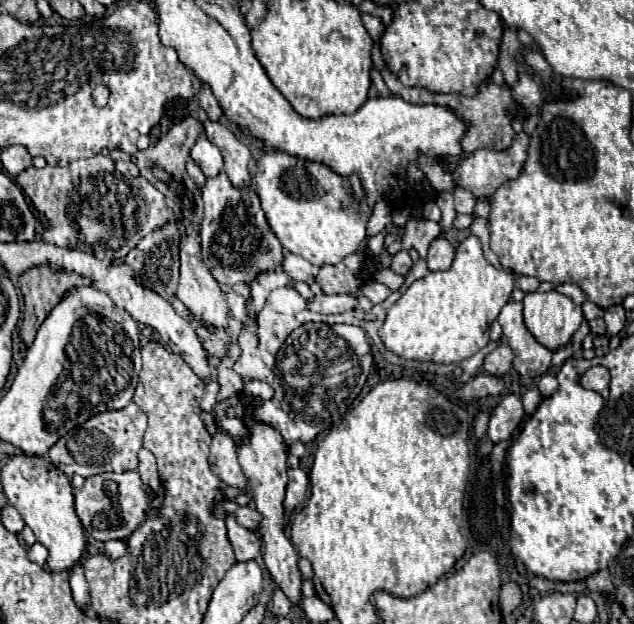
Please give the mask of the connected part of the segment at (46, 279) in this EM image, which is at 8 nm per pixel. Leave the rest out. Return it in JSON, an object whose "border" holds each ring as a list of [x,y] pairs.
{"border":[[[33,267],[19,277],[19,289],[23,293],[25,311],[21,321],[21,339],[25,345],[33,343],[33,337],[53,309],[57,301],[65,295],[73,285],[89,285],[85,277],[77,273],[51,271],[49,267]]]}

